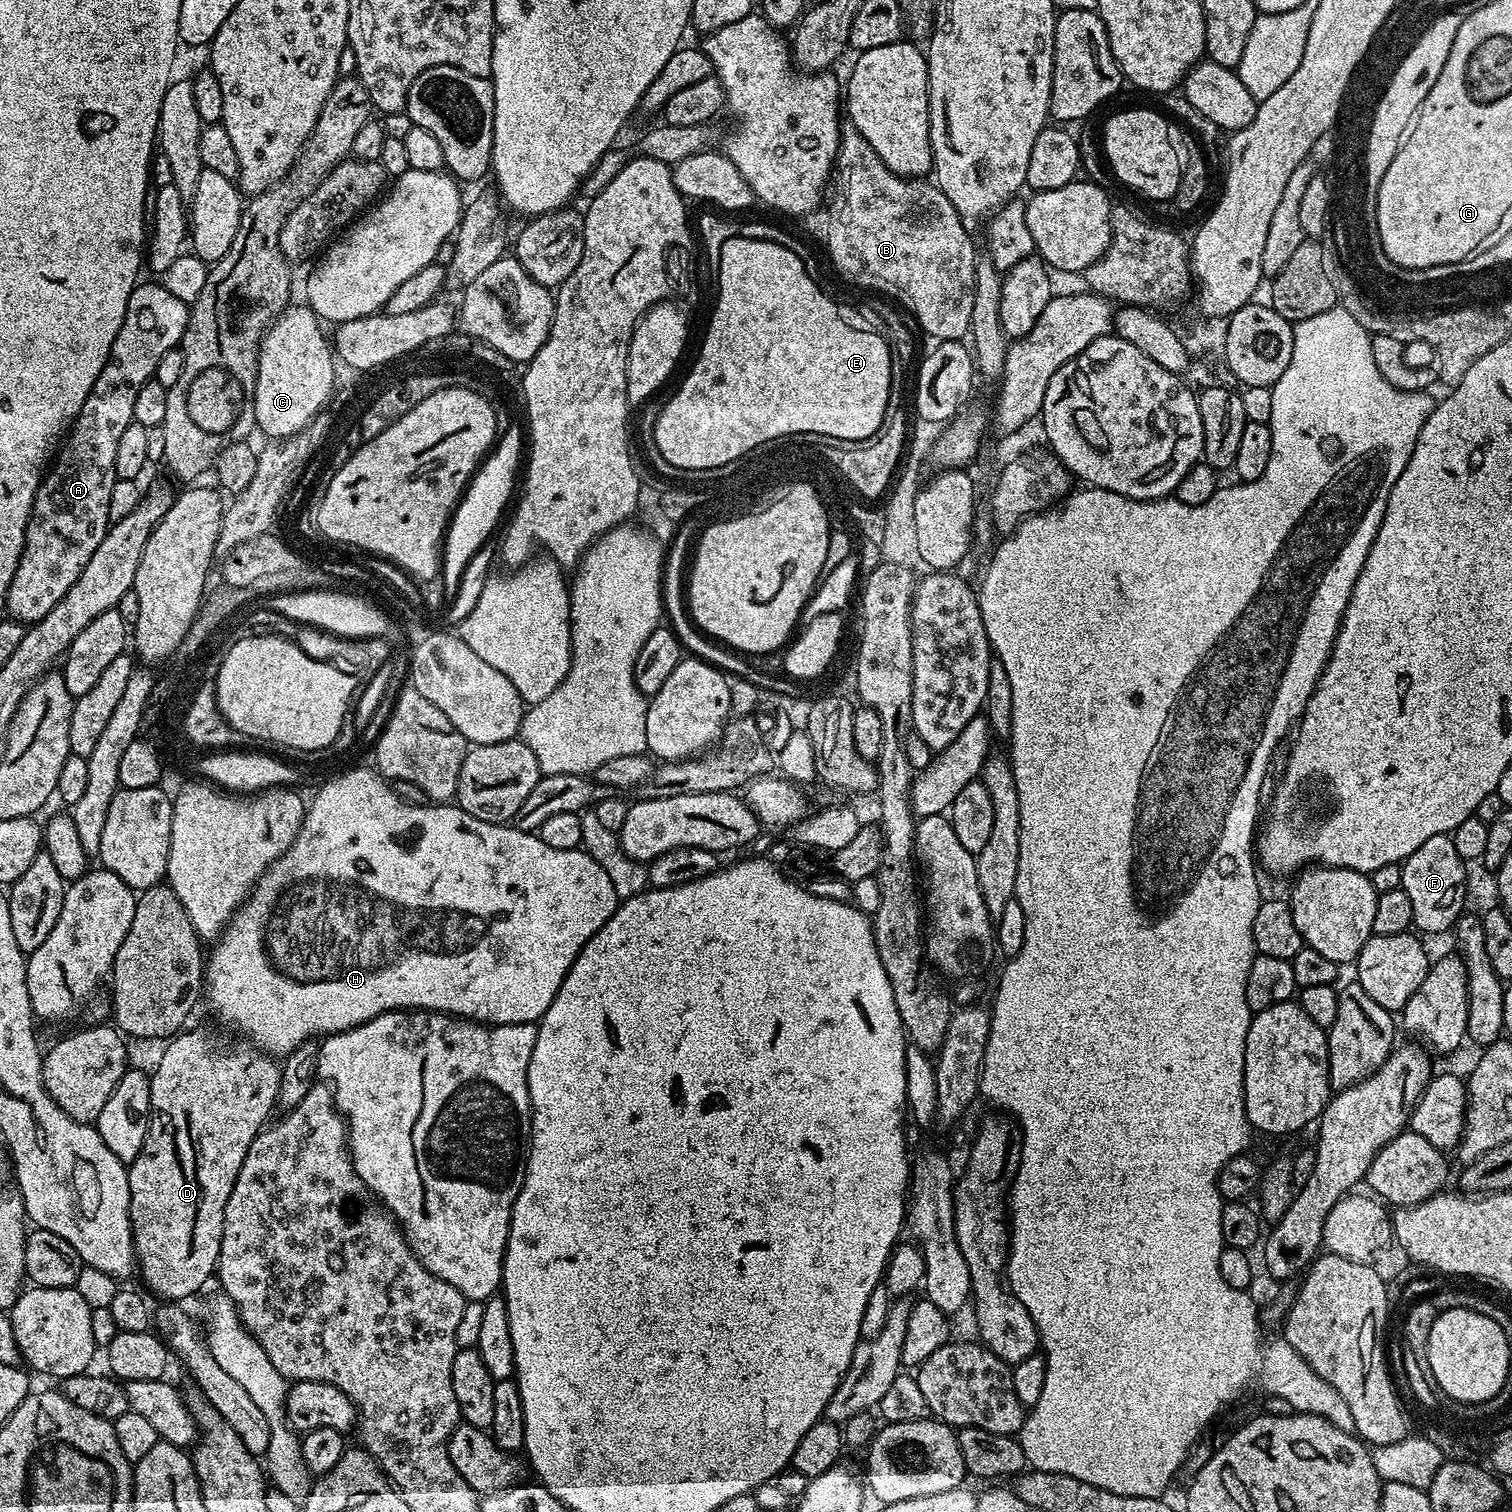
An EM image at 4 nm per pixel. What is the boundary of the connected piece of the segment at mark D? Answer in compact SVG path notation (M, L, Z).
M181 1031L171 1037L163 1045L164 1053L160 1056L160 1065L150 1072L150 1106L152 1111L148 1122L148 1133L144 1139L142 1150L138 1158L127 1165L128 1181L130 1182L130 1222L132 1223L132 1237L136 1247L136 1263L138 1276L148 1283L149 1293L157 1292L168 1302L184 1302L187 1296L192 1296L208 1279L213 1279L218 1268L220 1258L220 1243L222 1242L222 1226L224 1225L224 1211L226 1202L230 1198L230 1190L234 1190L234 1182L238 1178L238 1170L242 1170L242 1162L246 1158L246 1150L250 1150L250 1142L254 1142L256 1135L269 1123L272 1108L277 1105L278 1086L280 1085L281 1065L267 1052L248 1042L240 1042L237 1048L228 1044L219 1044L212 1036L204 1032Z

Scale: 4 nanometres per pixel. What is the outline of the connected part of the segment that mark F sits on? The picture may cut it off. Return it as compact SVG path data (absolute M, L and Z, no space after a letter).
M1451 835L1435 836L1422 842L1422 846L1418 846L1418 850L1414 850L1414 854L1410 854L1410 858L1400 865L1400 887L1406 898L1410 898L1410 906L1414 906L1412 923L1417 929L1421 928L1421 933L1455 929L1466 906L1464 867L1465 860L1455 850Z

